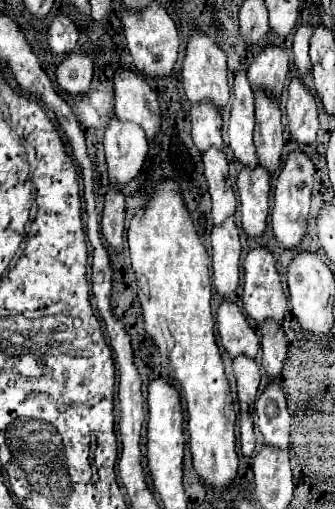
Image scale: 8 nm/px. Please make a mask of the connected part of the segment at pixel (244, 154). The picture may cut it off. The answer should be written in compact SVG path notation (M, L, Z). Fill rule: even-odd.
M238 71L232 87L232 111L228 123L228 143L234 159L244 167L256 167L256 151L252 145L254 131L254 93L246 79L246 71Z

